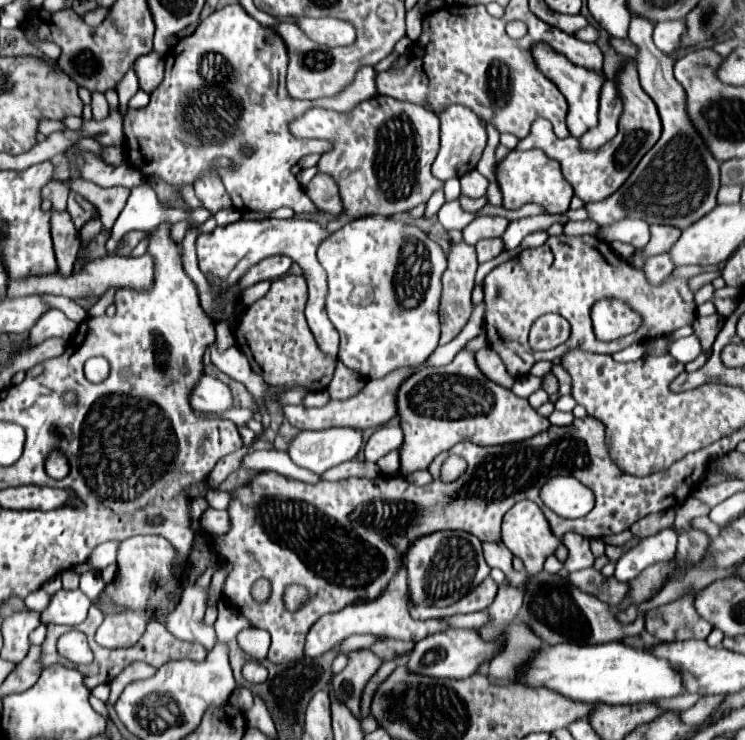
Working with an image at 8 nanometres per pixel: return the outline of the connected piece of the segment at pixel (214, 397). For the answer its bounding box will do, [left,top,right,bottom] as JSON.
[190,376,234,414]

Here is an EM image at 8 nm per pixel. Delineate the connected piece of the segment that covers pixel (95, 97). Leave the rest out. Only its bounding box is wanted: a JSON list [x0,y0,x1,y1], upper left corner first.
[92,94,108,120]

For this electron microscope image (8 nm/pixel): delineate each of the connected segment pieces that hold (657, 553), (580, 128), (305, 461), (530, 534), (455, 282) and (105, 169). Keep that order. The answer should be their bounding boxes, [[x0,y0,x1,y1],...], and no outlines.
[[614,528,678,582],[534,44,606,138],[288,428,364,474],[502,500,562,574],[440,240,476,344],[78,154,144,188]]

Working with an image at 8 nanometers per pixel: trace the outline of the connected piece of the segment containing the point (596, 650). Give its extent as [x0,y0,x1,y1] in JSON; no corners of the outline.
[524,642,686,706]

